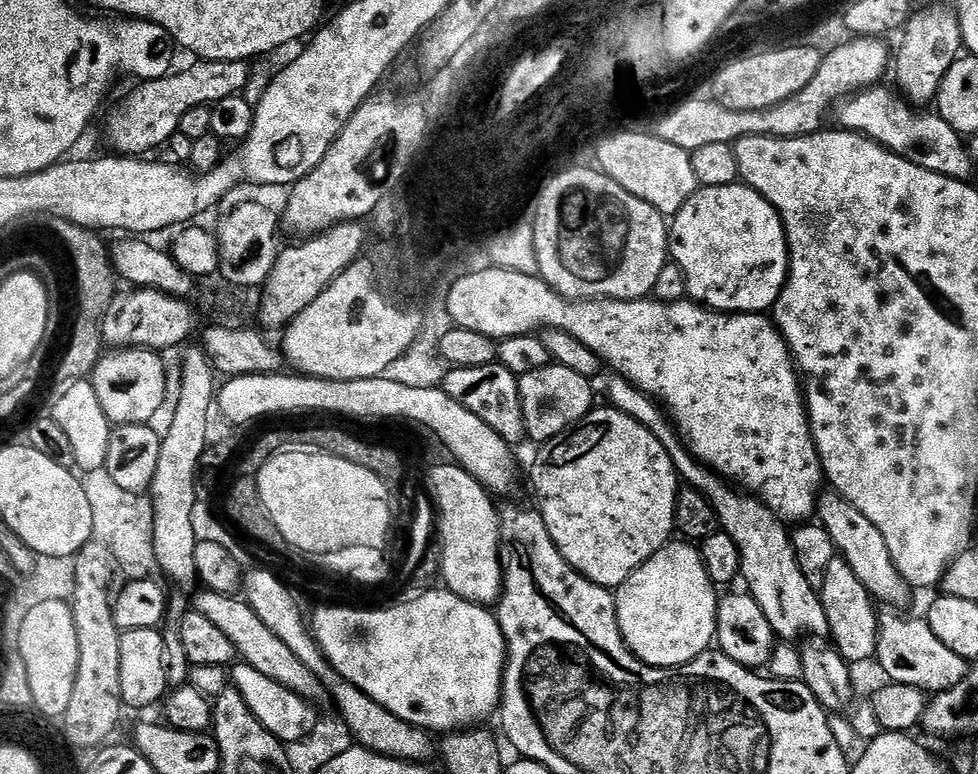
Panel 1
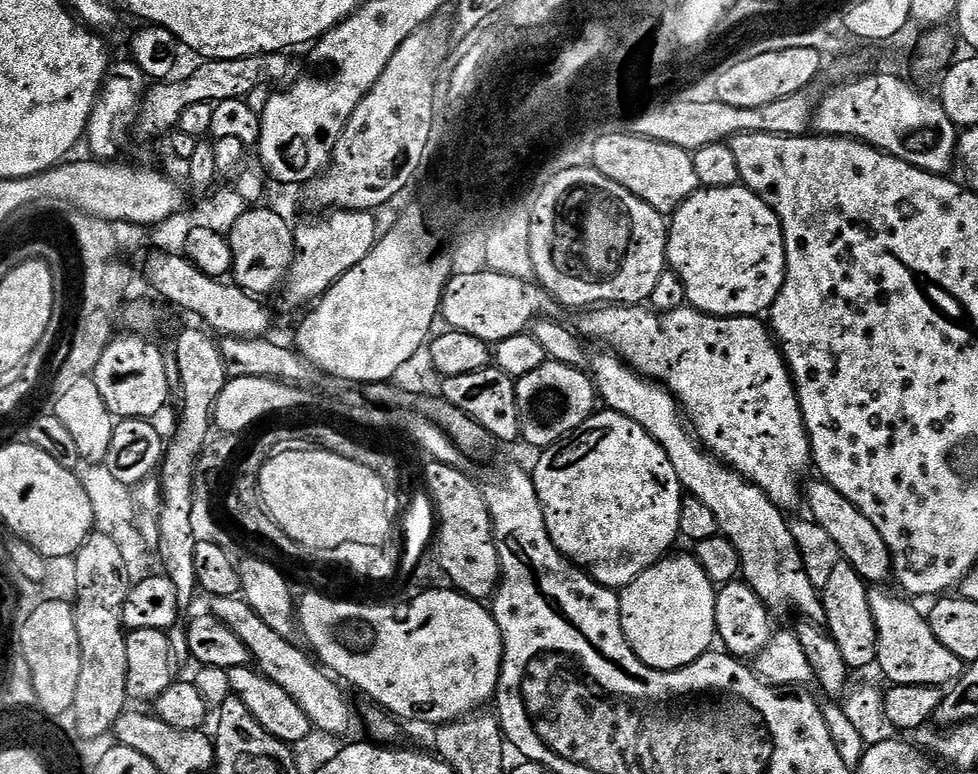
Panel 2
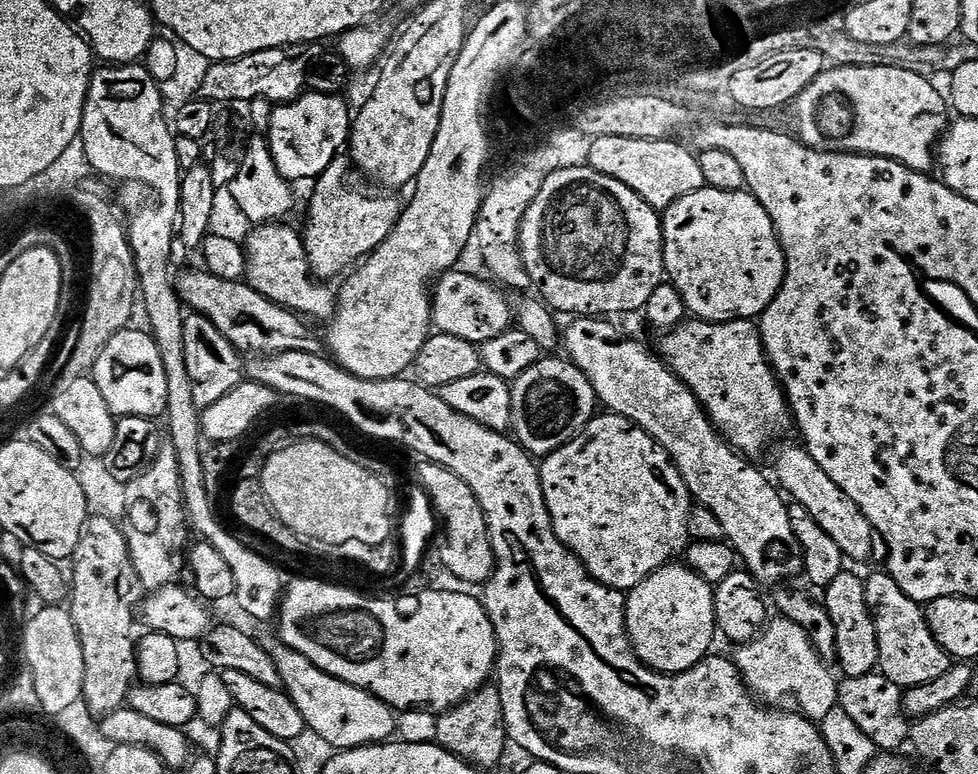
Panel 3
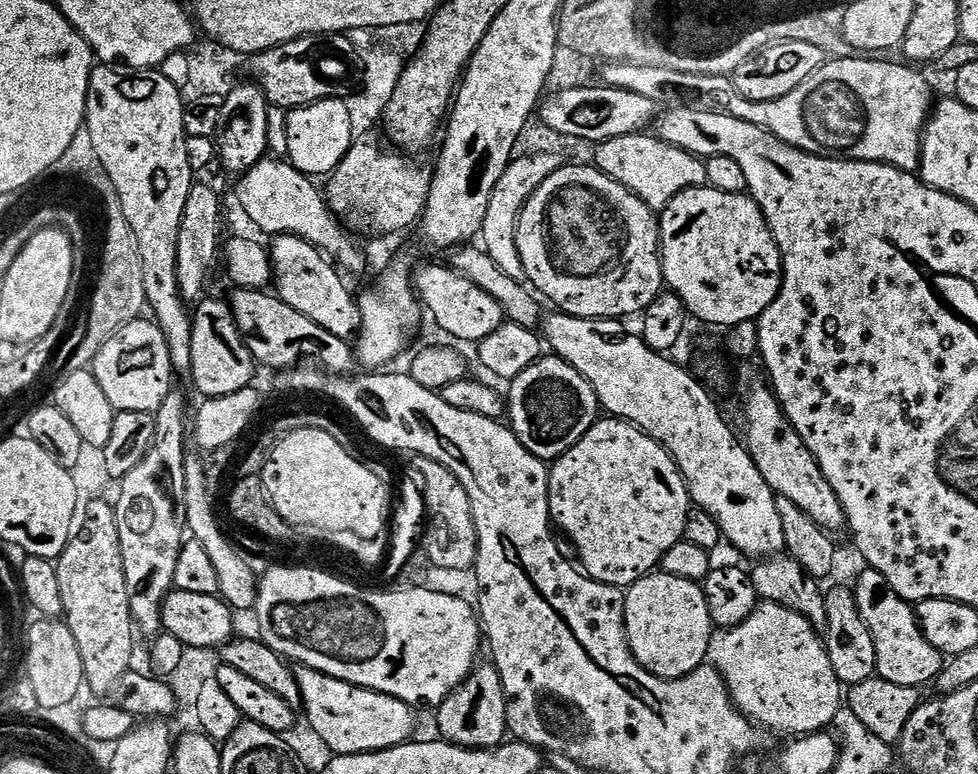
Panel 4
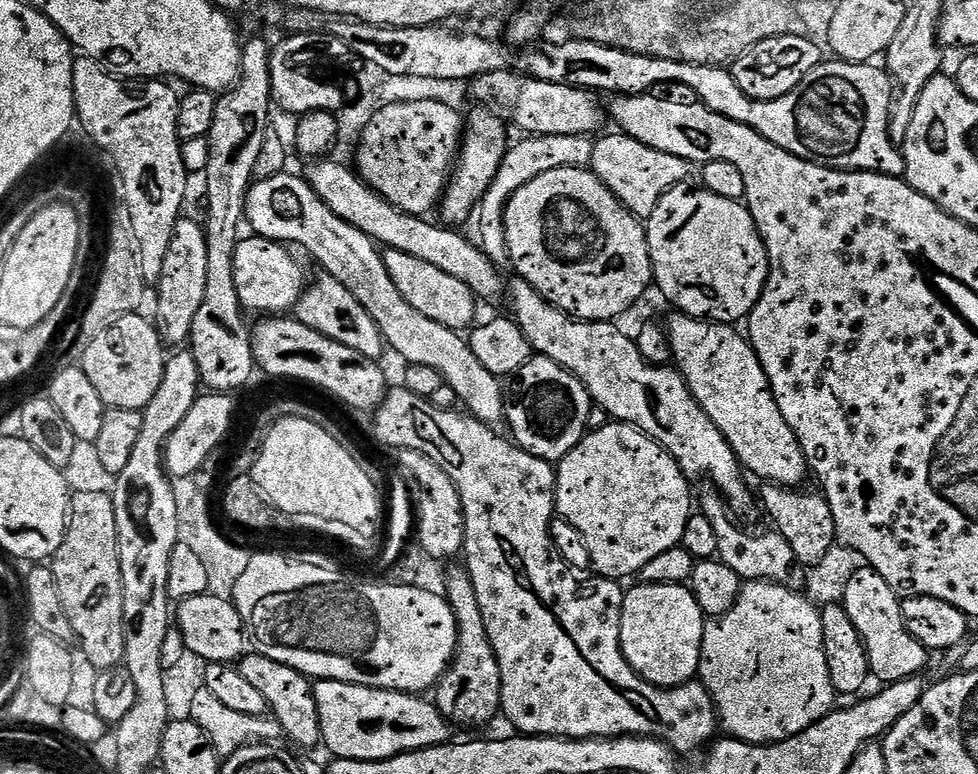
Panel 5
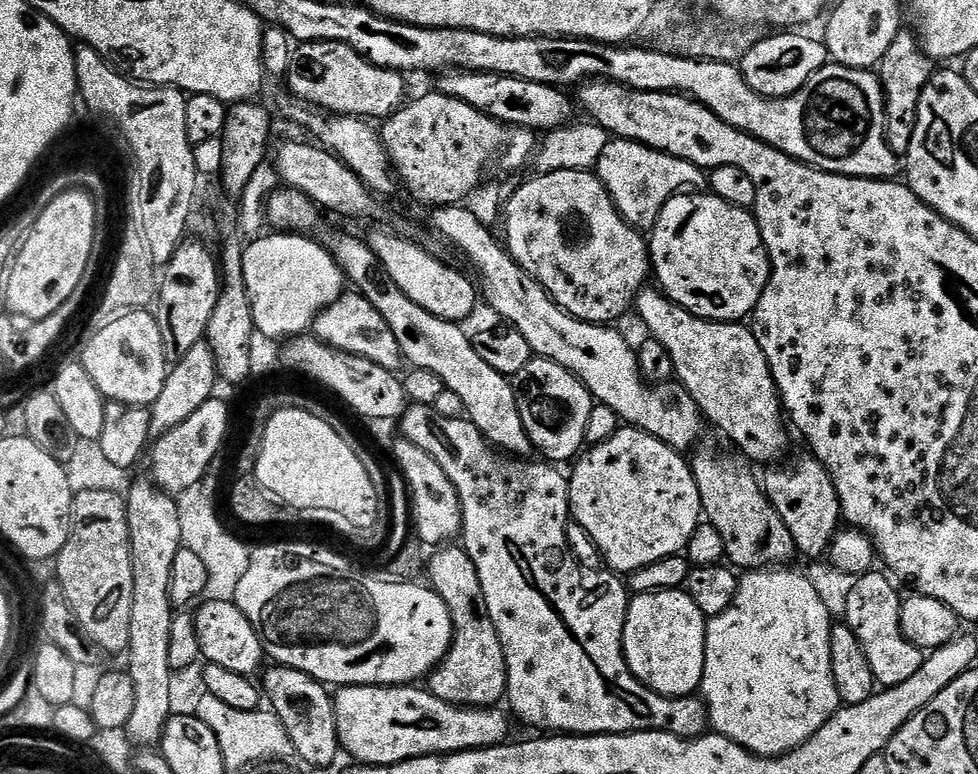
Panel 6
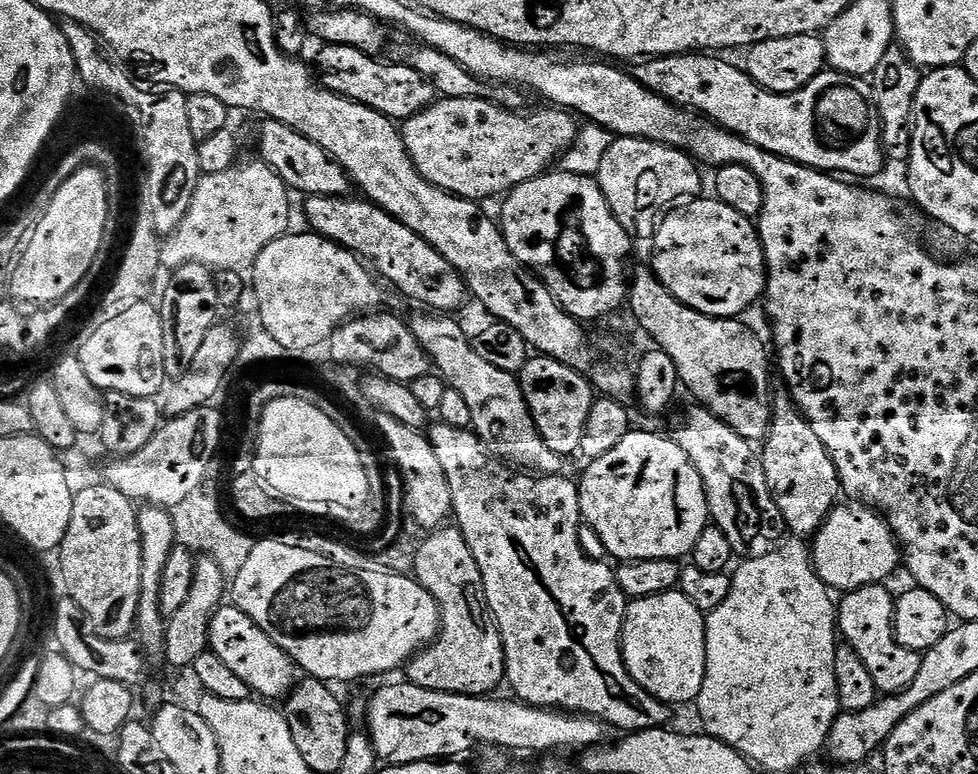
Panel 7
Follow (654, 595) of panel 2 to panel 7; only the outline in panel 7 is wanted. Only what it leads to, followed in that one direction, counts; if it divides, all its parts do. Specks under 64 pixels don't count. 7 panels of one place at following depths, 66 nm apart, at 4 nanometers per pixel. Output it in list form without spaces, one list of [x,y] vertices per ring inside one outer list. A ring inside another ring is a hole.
[[[678,590],[663,592],[657,596],[647,596],[641,600],[632,600],[624,613],[624,634],[622,647],[624,650],[624,664],[628,673],[654,697],[655,700],[664,696],[689,696],[692,701],[700,697],[702,682],[706,678],[706,623],[705,613],[690,602]]]

